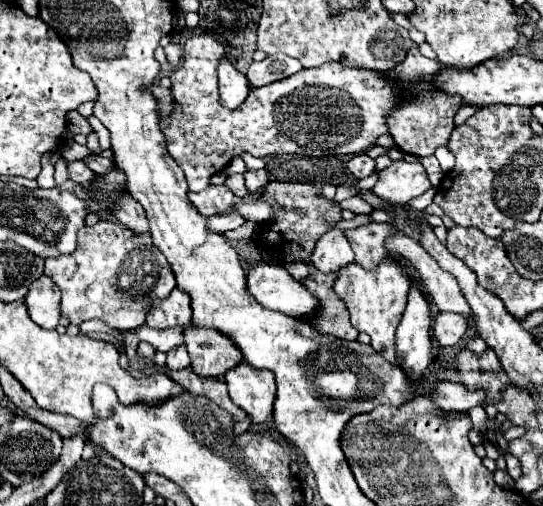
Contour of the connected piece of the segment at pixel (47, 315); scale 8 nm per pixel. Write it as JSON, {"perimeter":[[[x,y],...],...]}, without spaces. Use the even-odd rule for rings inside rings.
{"perimeter":[[[43,274],[41,278],[33,280],[25,296],[25,306],[35,324],[39,324],[41,328],[55,328],[61,316],[59,304],[61,304],[61,292],[49,276]]]}

